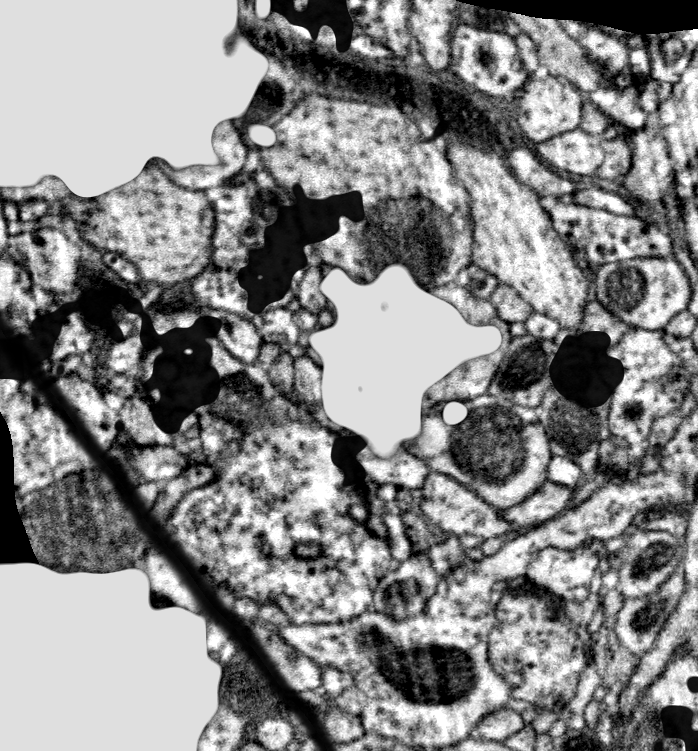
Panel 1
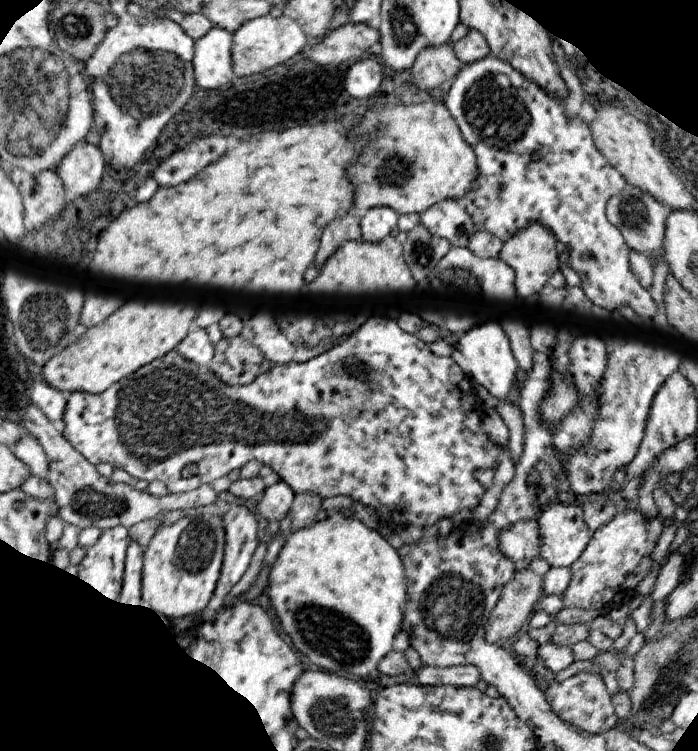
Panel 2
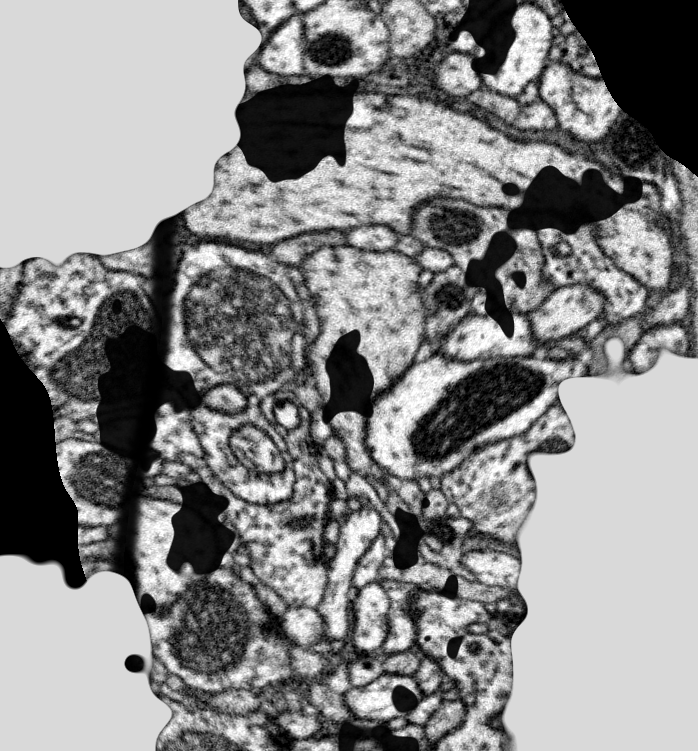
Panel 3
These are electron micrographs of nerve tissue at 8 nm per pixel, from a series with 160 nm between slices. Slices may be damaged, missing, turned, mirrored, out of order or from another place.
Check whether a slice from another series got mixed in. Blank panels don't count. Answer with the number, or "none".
none

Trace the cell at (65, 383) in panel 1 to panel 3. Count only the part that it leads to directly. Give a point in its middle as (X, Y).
(82, 482)

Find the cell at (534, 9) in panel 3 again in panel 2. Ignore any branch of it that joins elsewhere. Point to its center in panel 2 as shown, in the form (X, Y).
(422, 4)

